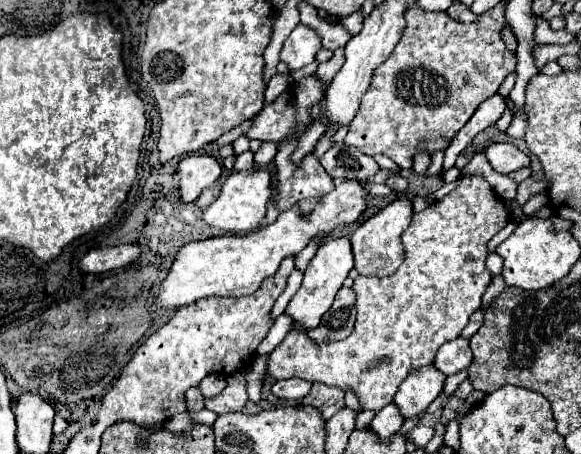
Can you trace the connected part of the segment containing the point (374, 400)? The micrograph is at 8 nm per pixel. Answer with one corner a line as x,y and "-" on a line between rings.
462,176
458,186
446,194
440,202
428,206
426,210
414,214
410,226
402,234
404,246
404,264
388,278
380,280
364,280
358,276
354,280
352,290
356,292
356,326
354,332
340,342
316,344
308,340
302,332
288,332
286,340
272,350
268,362
268,374
286,380
286,378
302,378
308,382
324,382
328,386
352,388
360,400
362,410
378,412
386,404
394,400
394,394
400,382
408,376
410,370
432,364
438,348
444,342
456,340
468,318
474,310
480,308
484,290
490,282
490,272
486,270
488,258
488,240
496,236
510,222
510,212
506,210
504,198
500,198
494,188
486,182
484,176

